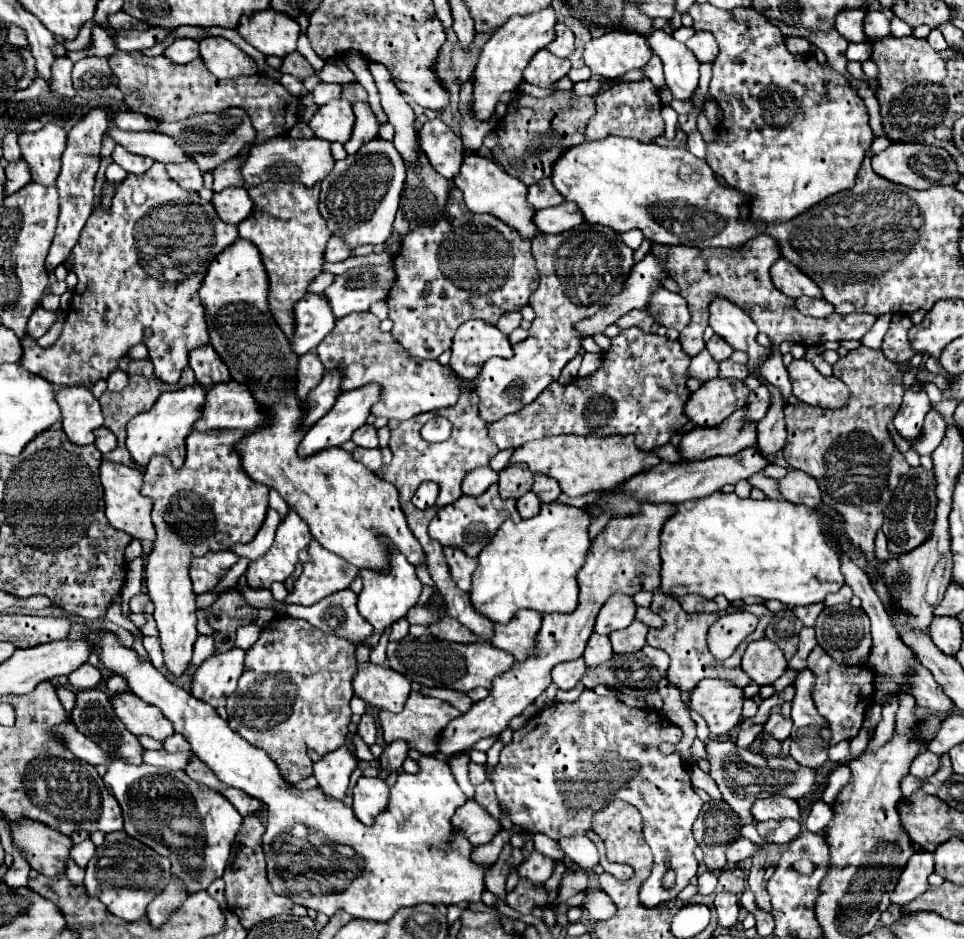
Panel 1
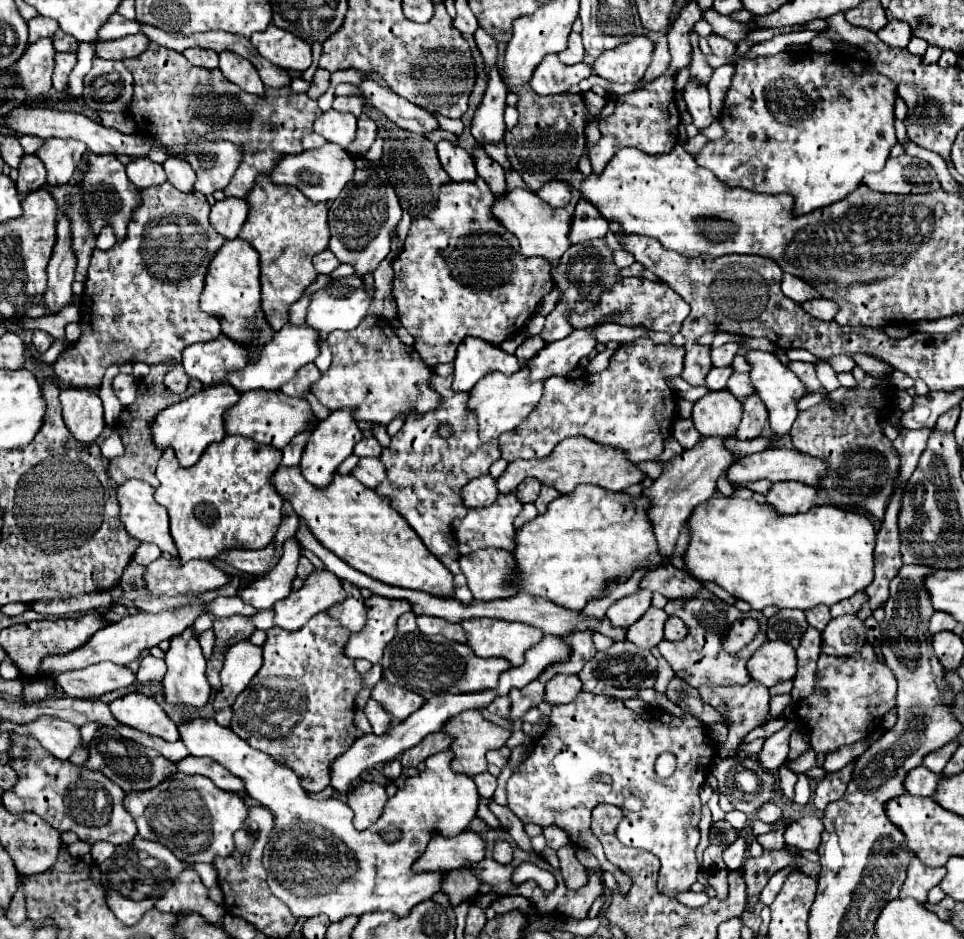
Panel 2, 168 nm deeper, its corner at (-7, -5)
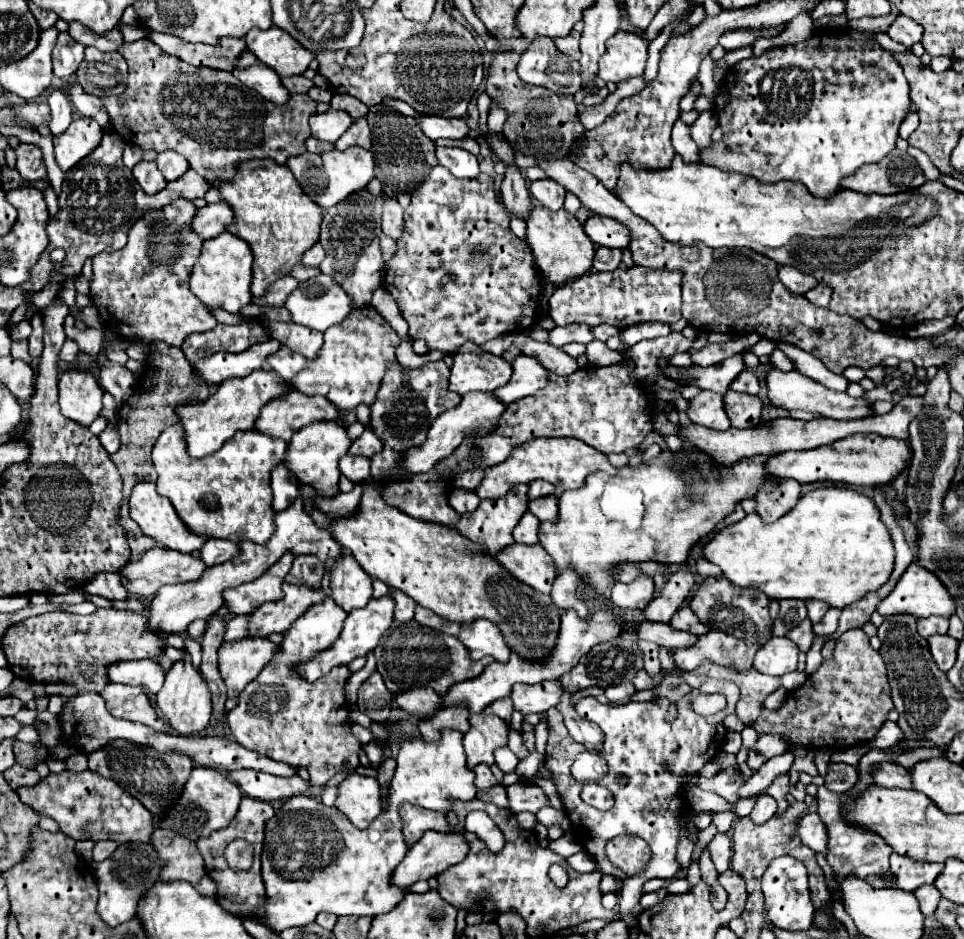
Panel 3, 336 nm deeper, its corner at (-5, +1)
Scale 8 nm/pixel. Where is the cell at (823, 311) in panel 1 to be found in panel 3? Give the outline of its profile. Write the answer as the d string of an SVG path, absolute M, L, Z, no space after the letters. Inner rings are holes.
M819 282L813 290L809 290L809 292L805 294L805 298L807 298L811 304L815 304L815 306L827 308L827 306L829 306L829 300L831 300L831 294L833 294L831 286L827 286L827 284Z

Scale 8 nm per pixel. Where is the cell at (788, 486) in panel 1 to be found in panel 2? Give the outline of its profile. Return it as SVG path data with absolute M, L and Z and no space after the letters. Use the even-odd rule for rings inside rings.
M775 482L767 494L767 502L781 514L807 512L817 502L817 488L803 482Z

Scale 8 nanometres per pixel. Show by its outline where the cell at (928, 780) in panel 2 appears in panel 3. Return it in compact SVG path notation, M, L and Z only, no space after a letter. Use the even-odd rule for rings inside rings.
M881 762L875 770L871 770L875 786L885 788L911 788L909 770L903 766L895 766L893 762Z

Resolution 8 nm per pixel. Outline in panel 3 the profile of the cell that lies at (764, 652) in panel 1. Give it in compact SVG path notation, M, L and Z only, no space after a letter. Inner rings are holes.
M773 636L759 654L755 654L755 668L763 674L771 676L783 676L787 672L793 672L797 668L797 654L799 648L789 638L777 638Z

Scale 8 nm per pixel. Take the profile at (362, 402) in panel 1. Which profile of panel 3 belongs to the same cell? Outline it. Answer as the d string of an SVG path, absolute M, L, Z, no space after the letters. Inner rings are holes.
M313 422L293 434L293 444L289 442L289 448L285 454L285 466L291 470L291 474L299 484L307 484L315 488L319 496L333 498L339 494L339 478L341 478L337 462L343 454L347 454L349 446L351 446L351 440L347 438L347 432L343 426L335 422L321 422L321 424Z

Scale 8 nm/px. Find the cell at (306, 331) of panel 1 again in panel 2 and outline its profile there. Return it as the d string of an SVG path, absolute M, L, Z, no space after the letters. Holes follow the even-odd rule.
M285 324L285 328L281 328L273 340L263 348L261 352L261 360L257 360L257 364L247 364L245 370L241 372L233 372L233 376L229 376L229 384L237 390L251 390L251 388L267 388L267 390L279 390L285 382L289 382L299 368L303 368L305 364L313 362L321 352L321 336L315 328L311 328L309 324Z

